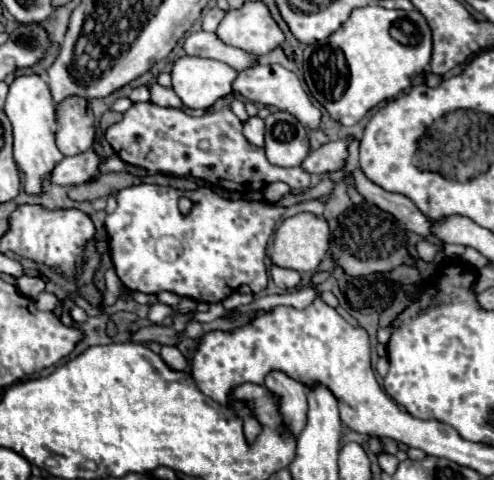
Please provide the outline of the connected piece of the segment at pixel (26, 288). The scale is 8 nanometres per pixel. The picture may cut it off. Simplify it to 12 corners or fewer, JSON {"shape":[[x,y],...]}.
{"shape":[[28,275],[16,279],[20,293],[34,299],[46,291],[40,277]]}

